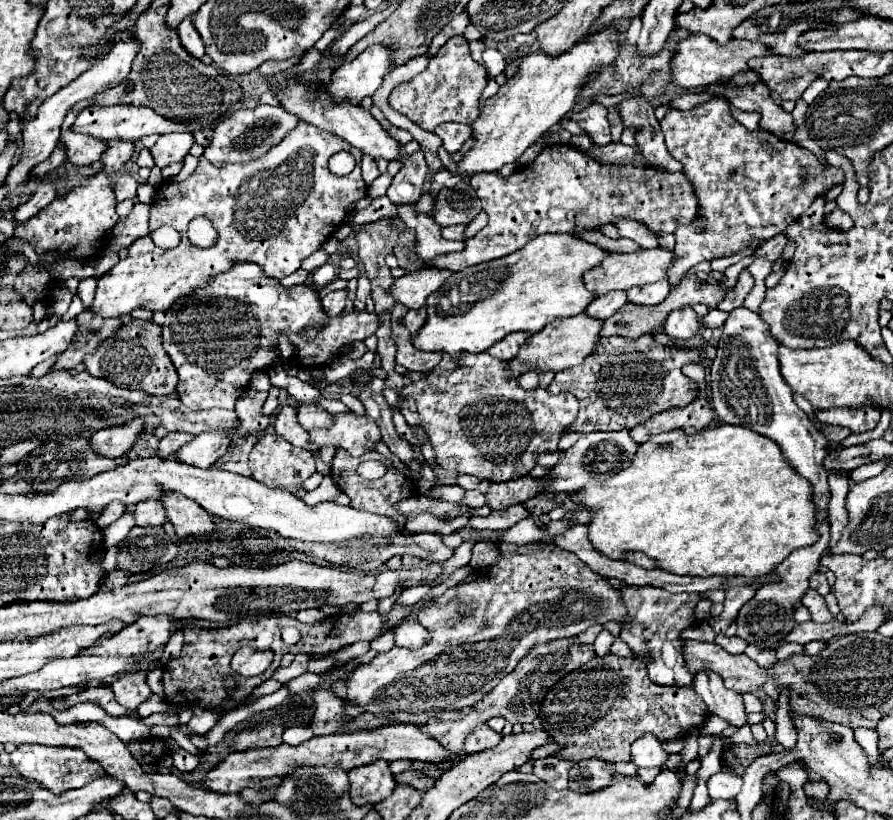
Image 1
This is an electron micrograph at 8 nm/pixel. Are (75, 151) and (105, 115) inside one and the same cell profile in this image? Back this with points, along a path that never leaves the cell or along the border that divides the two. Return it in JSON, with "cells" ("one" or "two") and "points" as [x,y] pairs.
{"cells":"two","points":[[95,103],[92,106],[88,106],[88,108],[84,108],[76,116],[76,120],[72,124],[72,130],[108,143]]}

